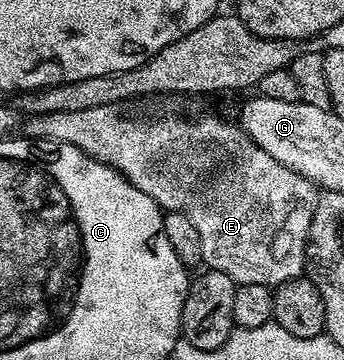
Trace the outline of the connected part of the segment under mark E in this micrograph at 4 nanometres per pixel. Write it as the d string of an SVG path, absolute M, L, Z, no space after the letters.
M99 107L98 109L86 109L78 113L54 113L53 115L37 115L29 118L27 134L36 141L51 141L53 144L69 143L86 153L91 159L102 161L110 165L115 171L120 171L146 197L150 197L165 212L177 211L186 217L190 217L194 229L198 229L198 238L202 240L203 266L213 271L226 273L237 285L266 285L273 289L281 287L286 281L301 278L306 271L306 260L304 257L304 247L308 244L308 234L310 233L310 221L314 217L314 209L318 198L318 188L306 177L302 177L292 167L282 165L270 157L264 149L251 139L244 128L235 122L227 123L224 119L215 119L212 115L204 115L201 119L156 119L153 123L143 123L140 119L123 119L119 115L116 107Z

